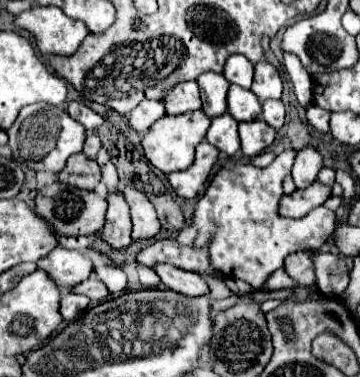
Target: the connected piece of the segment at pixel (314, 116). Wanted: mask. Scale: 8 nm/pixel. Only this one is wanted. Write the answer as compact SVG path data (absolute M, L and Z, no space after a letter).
M309 106L307 108L307 124L319 134L319 136L323 136L323 134L327 134L329 132L329 112L327 110L321 110L321 108L317 108L317 106Z

